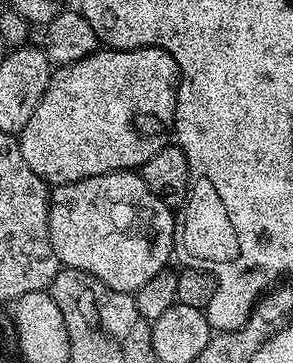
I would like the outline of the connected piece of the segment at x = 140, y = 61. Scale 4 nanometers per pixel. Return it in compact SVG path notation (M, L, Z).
M108 47L96 50L93 54L81 58L77 62L60 67L52 75L41 102L37 102L37 110L33 110L33 118L29 118L29 122L25 122L25 130L18 133L17 139L21 150L21 158L25 158L25 166L29 166L29 170L33 170L33 174L37 174L37 178L41 178L49 186L81 182L85 178L93 178L106 172L142 169L143 164L149 162L149 158L153 158L153 154L157 154L157 150L161 150L172 139L178 93L179 67L173 57L163 48L134 48L124 52Z

